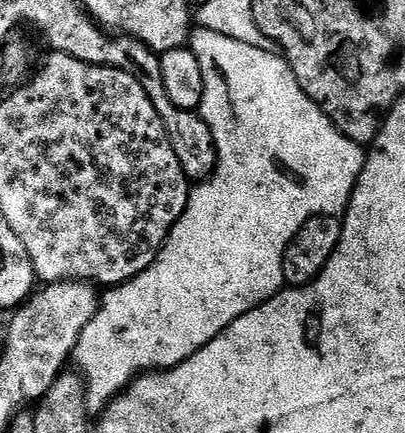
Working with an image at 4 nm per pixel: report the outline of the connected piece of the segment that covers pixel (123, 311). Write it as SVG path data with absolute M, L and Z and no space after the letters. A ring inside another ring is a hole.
M201 27L191 28L188 47L194 52L196 59L200 59L200 71L204 71L204 95L202 96L200 116L202 116L201 120L204 124L212 131L212 139L216 139L218 166L214 169L213 175L204 181L197 182L191 188L188 207L184 211L184 215L180 215L180 219L172 227L172 231L168 235L160 255L156 255L152 267L148 267L143 273L133 277L131 281L107 288L101 294L100 304L92 323L88 323L88 327L84 327L84 335L80 335L80 339L76 343L72 361L73 364L78 364L75 365L77 372L86 378L86 402L91 415L100 415L130 382L135 381L143 373L165 371L184 363L184 359L196 355L196 351L200 351L200 347L212 343L212 339L216 339L216 335L220 335L229 325L236 323L236 319L240 319L240 315L260 307L265 301L272 299L277 293L281 293L286 285L284 251L288 247L288 243L292 243L292 239L298 234L300 227L304 227L304 223L308 223L308 219L337 217L345 214L346 209L350 206L352 191L360 179L360 171L366 162L363 146L345 137L330 122L328 115L324 115L322 108L312 99L308 99L308 95L304 95L304 91L285 57L277 52L260 51L260 47L252 47L252 43L240 43L240 39L228 39L228 35L220 35L220 31L208 31Z

